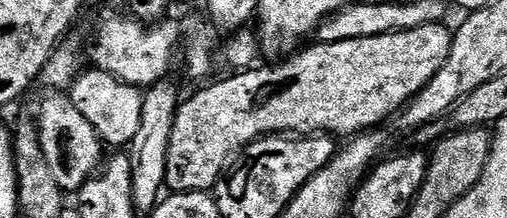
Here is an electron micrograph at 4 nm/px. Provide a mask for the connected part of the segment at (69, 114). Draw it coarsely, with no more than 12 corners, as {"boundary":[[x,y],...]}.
{"boundary":[[66,94],[36,123],[48,170],[77,194],[103,167],[102,139]]}

